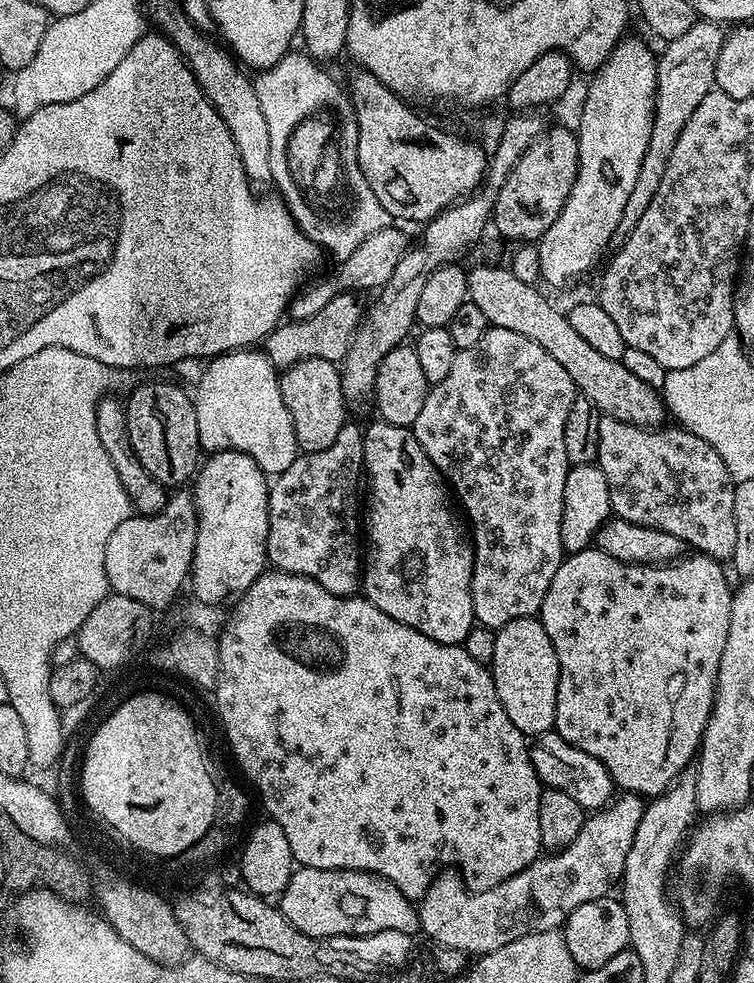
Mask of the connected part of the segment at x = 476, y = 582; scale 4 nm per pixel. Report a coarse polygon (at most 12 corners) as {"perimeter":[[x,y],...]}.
{"perimeter":[[489,326],[412,433],[470,525],[479,627],[562,546],[570,374]]}

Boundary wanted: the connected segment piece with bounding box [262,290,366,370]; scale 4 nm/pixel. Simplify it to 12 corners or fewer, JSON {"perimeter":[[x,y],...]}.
{"perimeter":[[340,290],[318,314],[265,336],[277,370],[343,361],[366,311]]}

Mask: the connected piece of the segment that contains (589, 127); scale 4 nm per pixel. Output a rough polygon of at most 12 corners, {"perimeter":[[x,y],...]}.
{"perimeter":[[625,35],[591,77],[578,174],[538,241],[564,288],[614,240],[656,105],[657,53]]}

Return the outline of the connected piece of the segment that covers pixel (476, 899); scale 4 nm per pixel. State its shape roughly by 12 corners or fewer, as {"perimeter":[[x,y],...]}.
{"perimeter":[[620,794],[490,890],[442,870],[433,945],[479,958],[563,929],[621,883],[646,807]]}

